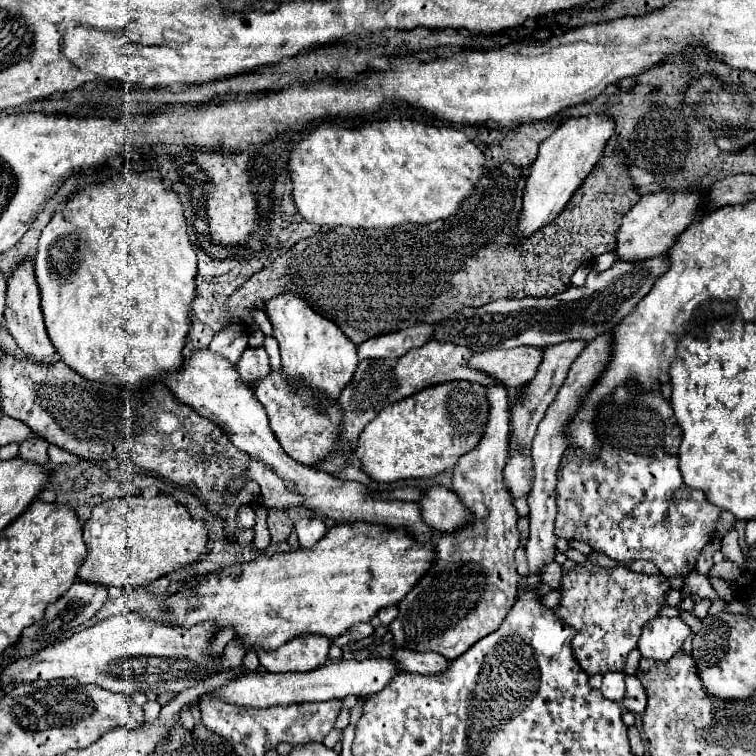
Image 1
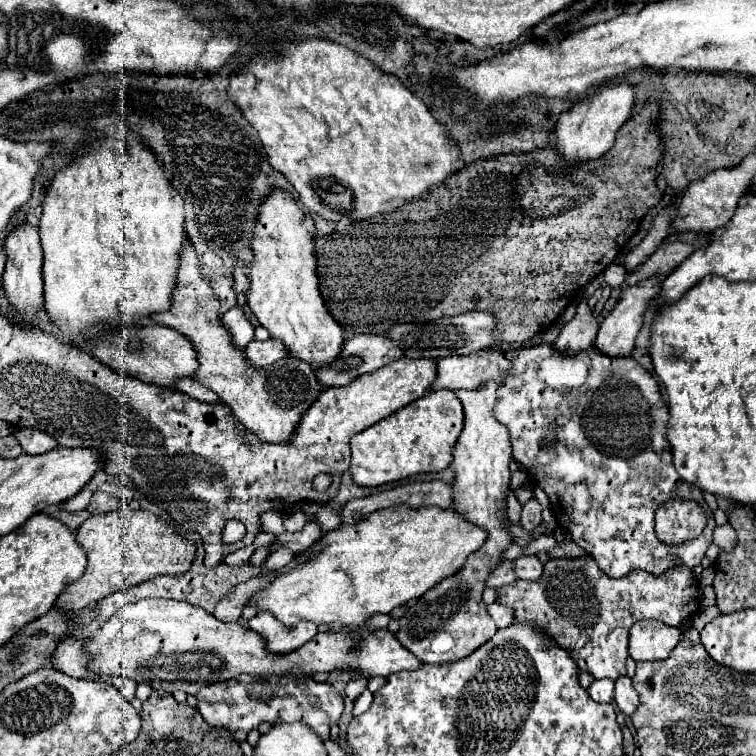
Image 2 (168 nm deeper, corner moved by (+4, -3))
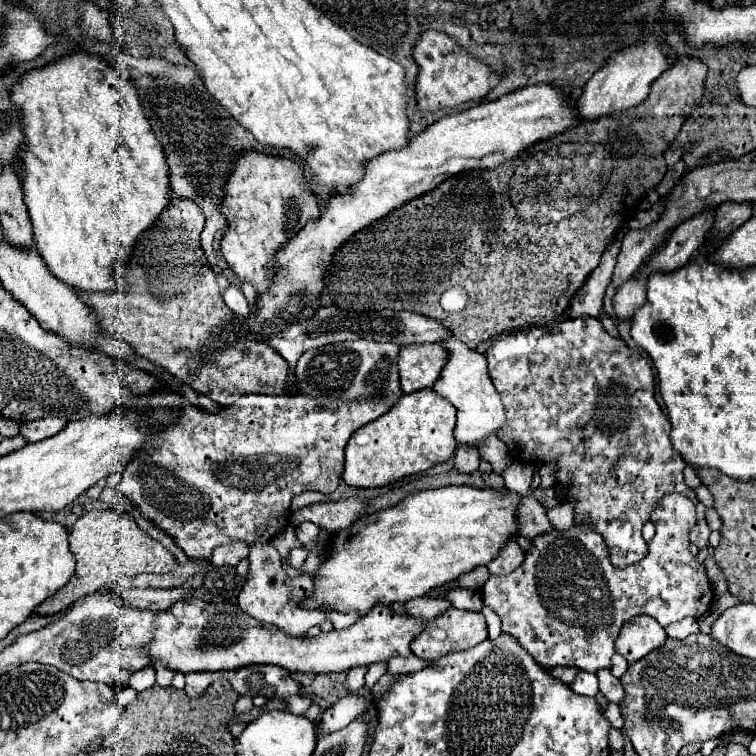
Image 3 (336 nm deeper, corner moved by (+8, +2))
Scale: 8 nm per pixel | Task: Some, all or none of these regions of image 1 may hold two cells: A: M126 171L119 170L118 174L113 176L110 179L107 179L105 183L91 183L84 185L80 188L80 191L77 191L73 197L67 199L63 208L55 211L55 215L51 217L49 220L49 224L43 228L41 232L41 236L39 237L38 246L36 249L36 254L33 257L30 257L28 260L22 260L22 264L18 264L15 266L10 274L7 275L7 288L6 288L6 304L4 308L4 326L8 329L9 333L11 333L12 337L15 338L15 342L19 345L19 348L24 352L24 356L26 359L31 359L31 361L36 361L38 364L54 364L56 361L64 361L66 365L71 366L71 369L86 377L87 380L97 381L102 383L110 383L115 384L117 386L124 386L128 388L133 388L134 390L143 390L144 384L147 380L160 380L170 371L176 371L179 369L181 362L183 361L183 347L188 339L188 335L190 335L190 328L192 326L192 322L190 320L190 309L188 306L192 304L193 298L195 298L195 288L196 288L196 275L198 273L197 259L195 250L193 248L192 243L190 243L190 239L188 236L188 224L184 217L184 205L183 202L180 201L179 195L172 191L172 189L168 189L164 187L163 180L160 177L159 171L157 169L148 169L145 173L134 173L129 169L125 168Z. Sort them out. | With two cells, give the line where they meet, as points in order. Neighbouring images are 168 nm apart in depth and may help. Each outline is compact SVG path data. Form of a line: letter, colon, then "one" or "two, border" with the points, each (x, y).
A: two, border (33, 257), (45, 330), (62, 359)

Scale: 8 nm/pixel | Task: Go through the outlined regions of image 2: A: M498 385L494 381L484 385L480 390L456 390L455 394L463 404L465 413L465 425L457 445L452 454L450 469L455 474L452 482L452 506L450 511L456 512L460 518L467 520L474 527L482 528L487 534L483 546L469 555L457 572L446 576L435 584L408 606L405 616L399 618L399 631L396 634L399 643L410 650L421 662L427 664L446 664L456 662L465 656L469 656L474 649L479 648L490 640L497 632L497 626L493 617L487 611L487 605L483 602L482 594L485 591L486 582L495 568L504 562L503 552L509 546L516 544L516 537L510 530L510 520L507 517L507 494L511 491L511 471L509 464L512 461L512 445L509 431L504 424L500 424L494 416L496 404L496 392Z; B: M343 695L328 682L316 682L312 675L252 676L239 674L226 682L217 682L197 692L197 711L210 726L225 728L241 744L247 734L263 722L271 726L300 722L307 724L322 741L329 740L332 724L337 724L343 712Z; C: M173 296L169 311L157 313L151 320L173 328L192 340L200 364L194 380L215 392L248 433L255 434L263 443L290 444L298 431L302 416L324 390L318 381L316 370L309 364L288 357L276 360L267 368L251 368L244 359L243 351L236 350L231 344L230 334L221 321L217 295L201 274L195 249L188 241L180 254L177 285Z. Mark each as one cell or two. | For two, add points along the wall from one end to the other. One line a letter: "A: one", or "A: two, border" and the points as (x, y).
A: one
B: one
C: one

